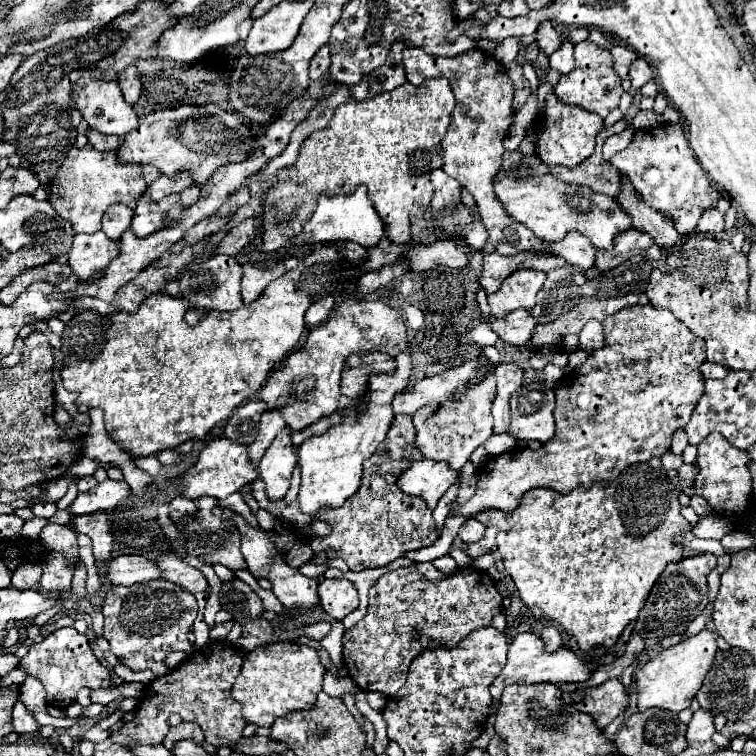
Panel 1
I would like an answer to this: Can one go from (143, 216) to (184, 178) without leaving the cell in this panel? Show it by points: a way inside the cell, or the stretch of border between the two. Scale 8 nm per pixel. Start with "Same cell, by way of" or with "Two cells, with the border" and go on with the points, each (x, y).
Two cells, with the border (143, 196), (159, 201), (163, 196), (181, 193), (193, 184)

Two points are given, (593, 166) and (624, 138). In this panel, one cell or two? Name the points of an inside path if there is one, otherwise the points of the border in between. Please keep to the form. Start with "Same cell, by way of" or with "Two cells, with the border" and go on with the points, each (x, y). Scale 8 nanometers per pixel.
Two cells, with the border (609, 160), (603, 158), (602, 147), (605, 140), (610, 135), (624, 131), (630, 123)

